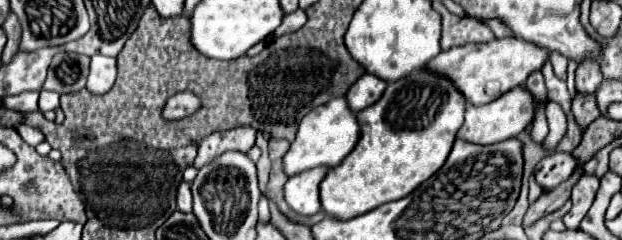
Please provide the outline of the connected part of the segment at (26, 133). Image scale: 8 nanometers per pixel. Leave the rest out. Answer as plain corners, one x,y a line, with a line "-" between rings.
21,124
21,126
17,128
17,132
21,134
21,138
23,138
29,146
37,146
39,142
45,140
45,136
43,136
37,128
31,128
31,126
25,126
25,124

